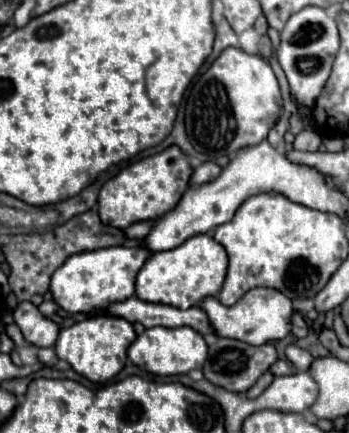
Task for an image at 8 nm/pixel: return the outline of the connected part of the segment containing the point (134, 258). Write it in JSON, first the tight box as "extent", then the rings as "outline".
{"extent":[49,246,151,314],"outline":[[[125,246],[73,254],[51,276],[51,288],[49,290],[53,294],[55,304],[59,308],[71,312],[71,314],[89,312],[93,308],[105,306],[109,302],[127,300],[135,294],[137,272],[141,270],[141,266],[145,264],[145,260],[149,256],[151,256],[151,252],[145,248],[125,248]]]}

